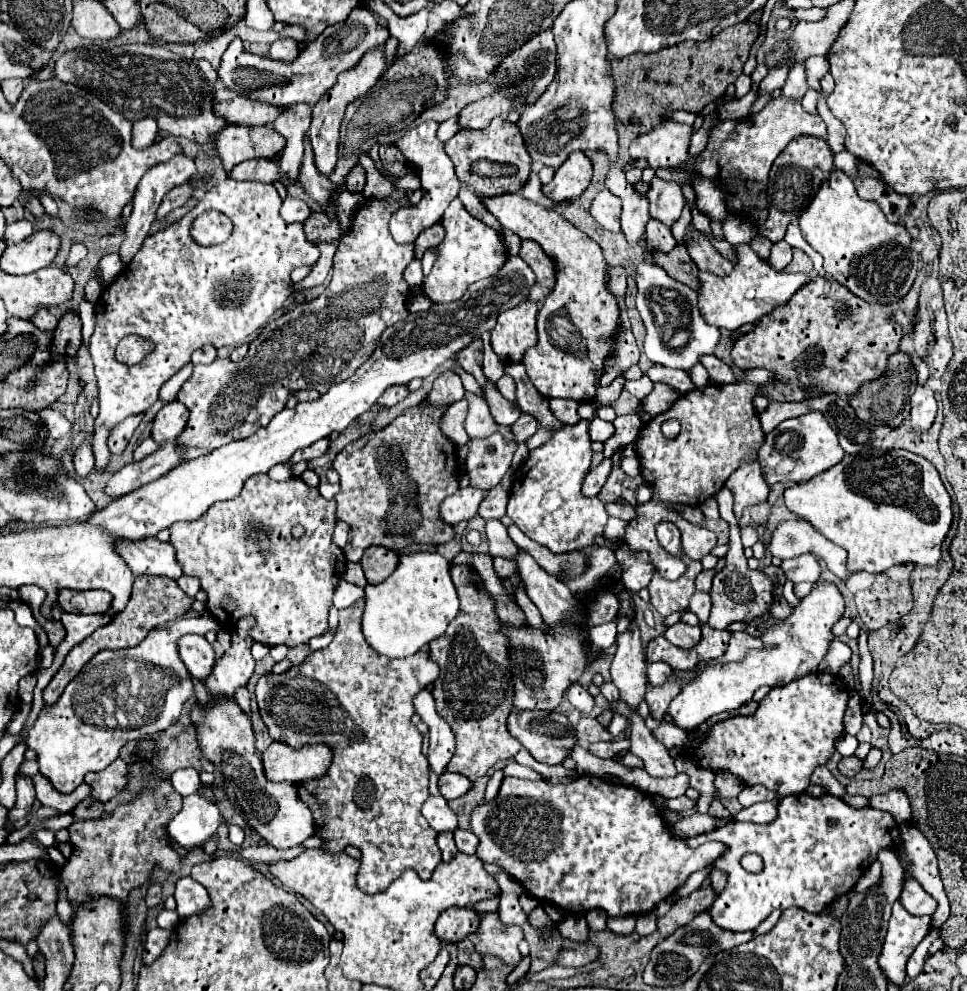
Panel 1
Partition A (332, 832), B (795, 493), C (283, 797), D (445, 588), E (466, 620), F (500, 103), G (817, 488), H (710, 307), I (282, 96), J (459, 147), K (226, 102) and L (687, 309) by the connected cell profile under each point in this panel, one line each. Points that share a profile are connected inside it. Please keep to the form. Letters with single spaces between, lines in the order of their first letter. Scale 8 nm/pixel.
A
B G
C
D
E
F
H
I
J
K
L

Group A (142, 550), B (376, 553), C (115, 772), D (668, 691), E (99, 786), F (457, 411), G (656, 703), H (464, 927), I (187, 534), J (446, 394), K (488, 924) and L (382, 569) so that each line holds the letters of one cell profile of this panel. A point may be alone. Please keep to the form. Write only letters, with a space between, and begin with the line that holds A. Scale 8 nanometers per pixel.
A
B L
C E
D G
F
H
I
J
K

